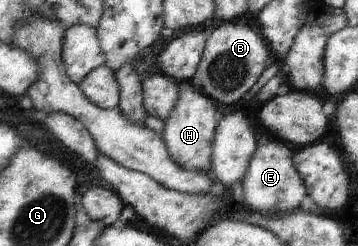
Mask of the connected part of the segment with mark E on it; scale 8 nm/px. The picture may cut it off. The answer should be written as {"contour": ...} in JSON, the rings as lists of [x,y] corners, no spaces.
{"contour":[[[271,138],[266,145],[258,145],[256,153],[248,163],[248,171],[242,181],[244,203],[250,211],[256,213],[270,213],[270,215],[292,213],[300,209],[300,204],[307,195],[306,186],[296,166],[293,155],[295,149],[289,144]]]}

